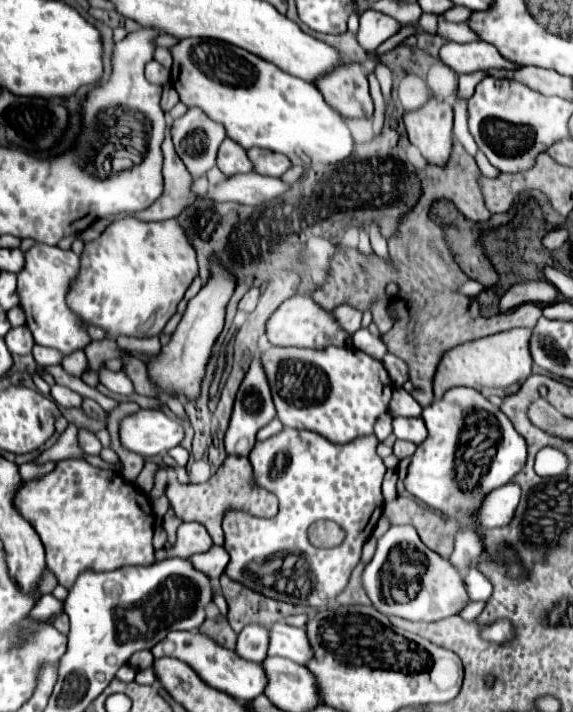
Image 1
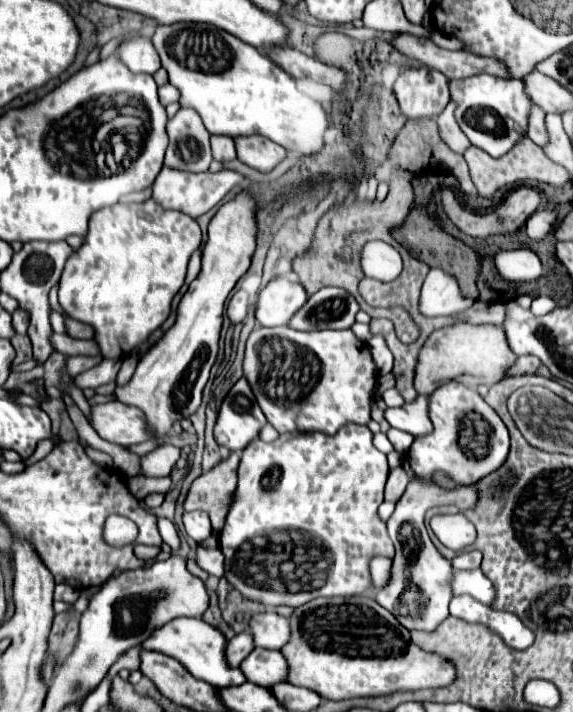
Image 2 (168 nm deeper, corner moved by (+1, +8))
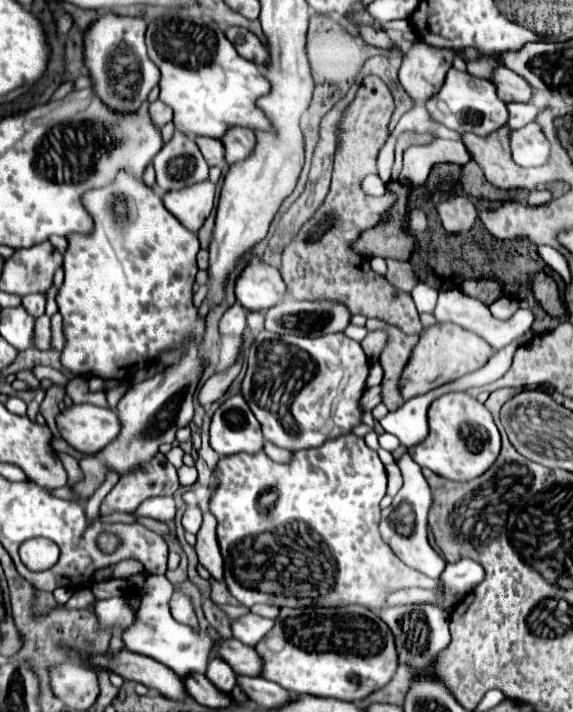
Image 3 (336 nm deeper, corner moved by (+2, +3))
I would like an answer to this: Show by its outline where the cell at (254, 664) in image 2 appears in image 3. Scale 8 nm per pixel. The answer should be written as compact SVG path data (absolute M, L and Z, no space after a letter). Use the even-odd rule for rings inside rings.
M221 639L221 641L213 641L213 649L211 653L215 657L223 657L223 661L227 661L231 665L231 669L235 669L237 675L249 675L249 677L259 677L261 673L261 657L257 655L257 651L253 647L243 645L237 639Z

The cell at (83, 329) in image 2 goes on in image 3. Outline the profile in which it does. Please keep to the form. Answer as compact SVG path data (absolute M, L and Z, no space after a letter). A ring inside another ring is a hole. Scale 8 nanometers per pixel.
M55 313L51 317L51 349L63 351L63 345L65 345L65 337L63 337L63 329L61 329L61 315Z

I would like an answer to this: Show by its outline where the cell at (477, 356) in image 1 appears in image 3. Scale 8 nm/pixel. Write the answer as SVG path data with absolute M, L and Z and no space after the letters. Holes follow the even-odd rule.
M437 323L427 327L421 337L419 343L415 345L413 353L411 353L411 361L405 365L403 373L401 373L401 381L399 381L399 391L403 395L403 399L411 399L417 395L423 395L443 383L455 381L479 367L483 367L487 363L487 359L493 355L491 345L487 345L479 335L455 325L455 323Z

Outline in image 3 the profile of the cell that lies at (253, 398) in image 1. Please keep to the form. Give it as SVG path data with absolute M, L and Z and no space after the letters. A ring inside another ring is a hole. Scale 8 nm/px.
M241 395L227 399L211 421L211 447L221 455L263 451L259 421Z

